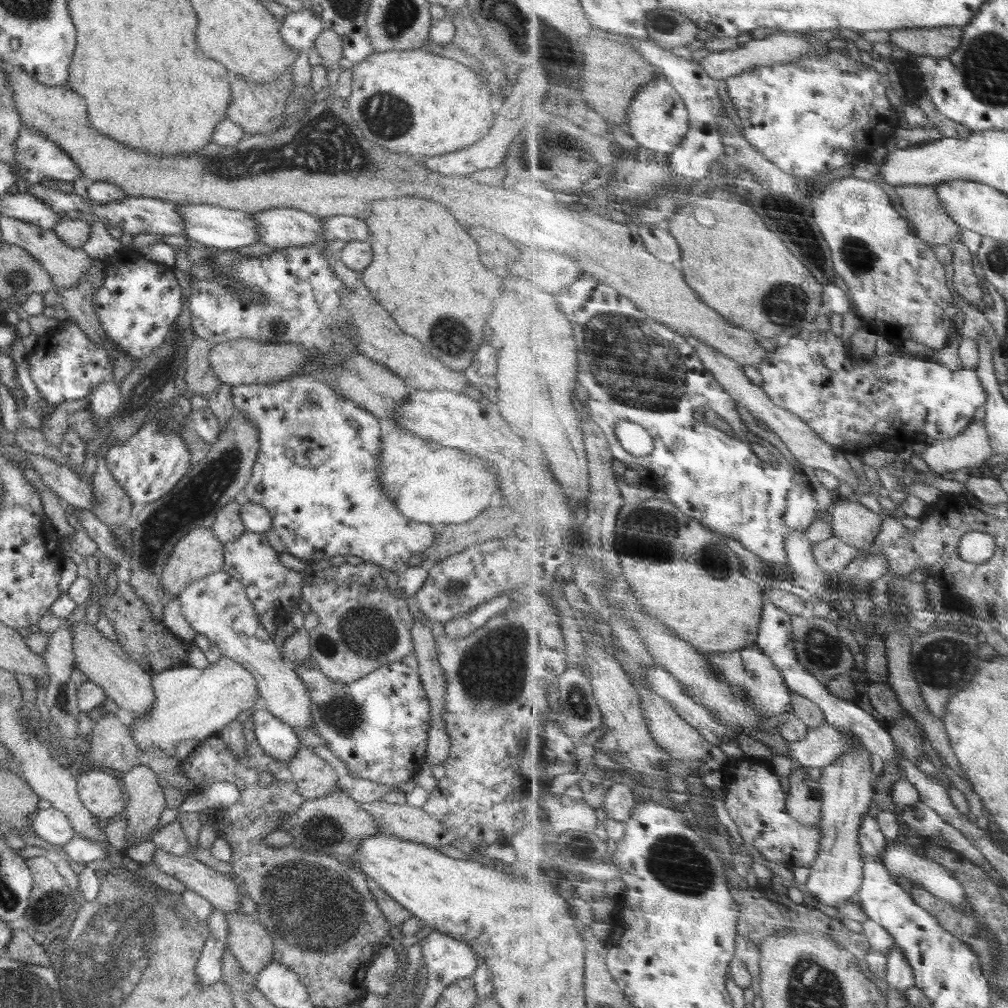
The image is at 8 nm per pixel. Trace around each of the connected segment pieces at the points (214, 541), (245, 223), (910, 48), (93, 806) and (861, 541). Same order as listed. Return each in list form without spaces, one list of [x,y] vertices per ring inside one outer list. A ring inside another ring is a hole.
[[[194,528],[194,530],[184,534],[178,540],[178,544],[174,546],[170,558],[166,560],[166,566],[164,566],[160,582],[164,592],[175,598],[187,588],[187,585],[194,583],[194,580],[200,580],[204,576],[222,571],[223,566],[223,543],[214,536],[211,528]]]
[[[186,203],[178,204],[178,214],[182,216],[186,238],[203,246],[228,252],[259,243],[258,224],[252,213],[222,208],[218,205]]]
[[[960,26],[918,27],[890,33],[892,44],[907,50],[911,57],[924,55],[943,59],[953,55],[962,46],[966,29]]]
[[[95,767],[77,774],[77,791],[82,804],[98,820],[103,820],[104,818],[115,819],[121,816],[125,808],[124,790],[122,786],[118,785],[117,774],[108,769]]]
[[[855,498],[840,500],[831,508],[829,518],[834,536],[848,544],[868,550],[877,542],[886,516],[877,514]]]

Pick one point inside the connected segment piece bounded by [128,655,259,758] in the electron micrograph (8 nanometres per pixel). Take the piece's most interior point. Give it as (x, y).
(189, 703)

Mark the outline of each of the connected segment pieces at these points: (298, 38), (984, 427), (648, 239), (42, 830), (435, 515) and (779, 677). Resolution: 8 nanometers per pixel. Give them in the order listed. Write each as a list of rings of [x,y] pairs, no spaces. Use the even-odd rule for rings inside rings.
[[[301,8],[293,11],[281,22],[280,37],[298,52],[308,52],[312,46],[315,46],[318,35],[325,29],[322,18],[312,9]]]
[[[978,420],[962,435],[945,441],[932,442],[921,453],[921,458],[929,467],[930,474],[940,476],[944,472],[954,472],[962,468],[984,467],[994,452],[993,441],[986,420]]]
[[[642,225],[640,229],[650,253],[666,262],[672,262],[672,264],[682,260],[682,250],[680,250],[678,240],[670,234],[670,230],[664,230],[664,225]]]
[[[54,807],[36,810],[30,816],[30,825],[34,834],[56,846],[68,844],[77,835],[66,815]]]
[[[398,426],[382,436],[378,482],[402,516],[442,528],[472,520],[488,504],[494,504],[500,490],[494,470],[486,470],[480,458],[426,441]]]
[[[756,644],[751,648],[732,653],[709,654],[711,662],[717,669],[722,671],[722,679],[726,679],[728,683],[732,683],[732,687],[736,691],[742,691],[744,695],[748,695],[748,699],[752,699],[756,703],[756,707],[766,713],[770,717],[789,711],[794,708],[792,706],[792,691],[782,671],[777,668],[773,660],[770,659]]]

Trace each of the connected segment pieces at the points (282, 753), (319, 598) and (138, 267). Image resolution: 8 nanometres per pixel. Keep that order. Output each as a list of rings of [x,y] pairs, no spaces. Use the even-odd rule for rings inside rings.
[[[266,709],[254,711],[250,720],[254,737],[266,755],[285,763],[296,755],[301,743],[290,726]]]
[[[346,562],[324,570],[308,568],[302,573],[301,599],[310,605],[320,619],[320,624],[309,630],[310,651],[317,668],[330,680],[352,684],[390,662],[401,663],[403,658],[413,652],[410,632],[414,617],[410,614],[407,602],[394,596],[389,590],[378,564],[364,562],[352,565]]]
[[[129,247],[104,258],[102,262],[106,278],[98,292],[94,292],[92,305],[106,335],[118,344],[119,350],[129,352],[138,360],[151,355],[164,344],[182,312],[182,288],[173,268],[148,261]]]

